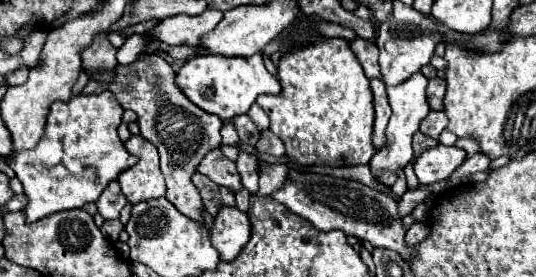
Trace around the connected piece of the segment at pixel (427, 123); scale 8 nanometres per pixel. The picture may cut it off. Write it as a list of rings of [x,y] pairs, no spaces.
[[[431,111],[423,121],[421,121],[421,133],[427,133],[433,139],[439,139],[439,133],[447,127],[447,117],[443,111]]]

